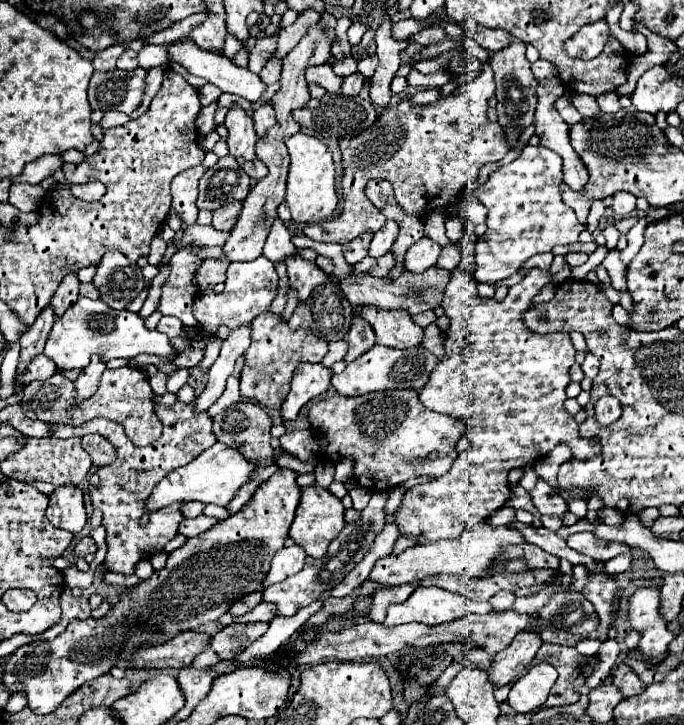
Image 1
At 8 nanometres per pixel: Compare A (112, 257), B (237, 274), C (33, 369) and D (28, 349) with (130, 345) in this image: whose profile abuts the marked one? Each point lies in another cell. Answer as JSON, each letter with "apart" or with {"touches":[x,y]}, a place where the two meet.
{"A":{"touches":[111,307]},"B":"apart","C":{"touches":[51,358]},"D":{"touches":[48,334]}}

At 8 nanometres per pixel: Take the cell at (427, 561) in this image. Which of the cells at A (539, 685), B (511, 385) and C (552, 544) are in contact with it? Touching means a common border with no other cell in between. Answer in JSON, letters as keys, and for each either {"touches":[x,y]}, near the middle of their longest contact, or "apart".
{"A":"apart","B":{"touches":[451,538]},"C":{"touches":[519,532]}}

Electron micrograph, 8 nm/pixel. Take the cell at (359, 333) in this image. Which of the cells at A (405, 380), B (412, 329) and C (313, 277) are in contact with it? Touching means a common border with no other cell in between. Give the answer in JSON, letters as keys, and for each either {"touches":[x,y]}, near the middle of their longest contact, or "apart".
{"A":{"touches":[360,355]},"B":{"touches":[368,325]},"C":"apart"}

